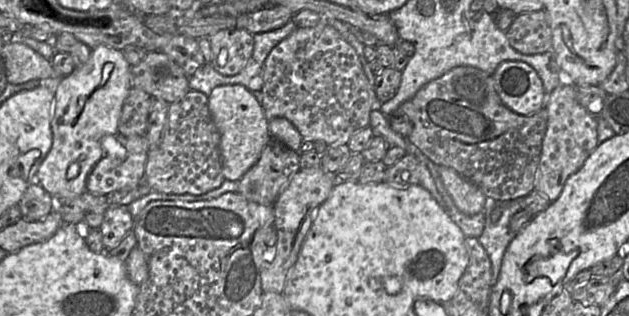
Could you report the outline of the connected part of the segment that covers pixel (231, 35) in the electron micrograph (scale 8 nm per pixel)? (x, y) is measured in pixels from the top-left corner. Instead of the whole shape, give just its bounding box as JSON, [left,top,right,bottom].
[208,28,254,76]

